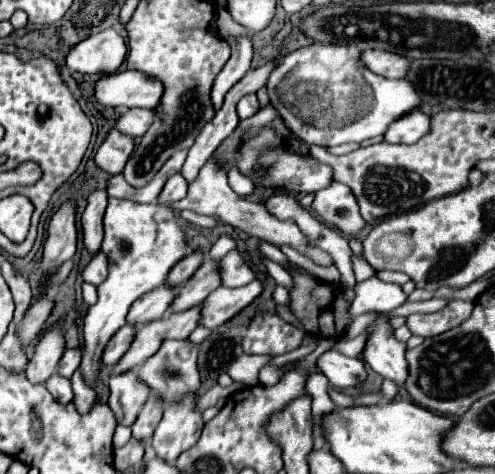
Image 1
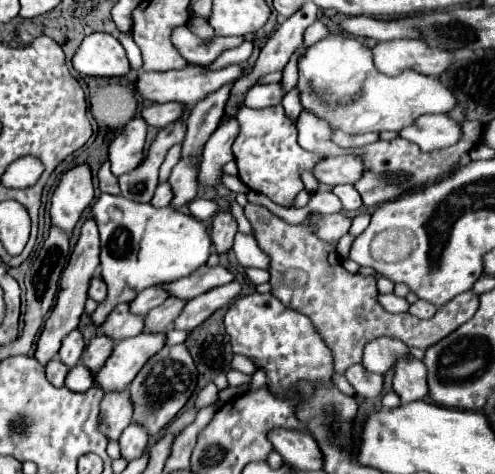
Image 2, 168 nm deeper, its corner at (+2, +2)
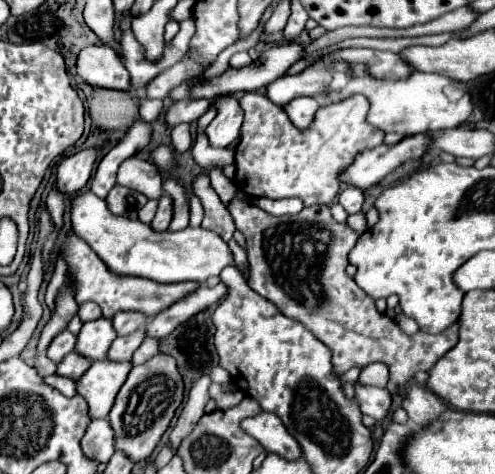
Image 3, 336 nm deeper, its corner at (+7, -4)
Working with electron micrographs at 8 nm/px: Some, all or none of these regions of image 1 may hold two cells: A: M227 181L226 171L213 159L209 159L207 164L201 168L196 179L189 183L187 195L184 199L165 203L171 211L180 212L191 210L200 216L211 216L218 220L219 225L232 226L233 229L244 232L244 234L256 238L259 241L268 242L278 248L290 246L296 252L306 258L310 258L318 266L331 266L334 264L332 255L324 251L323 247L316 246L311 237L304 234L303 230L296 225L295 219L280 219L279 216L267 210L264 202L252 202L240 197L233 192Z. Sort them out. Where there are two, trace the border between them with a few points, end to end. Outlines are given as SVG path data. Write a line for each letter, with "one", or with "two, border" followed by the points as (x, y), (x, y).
A: one

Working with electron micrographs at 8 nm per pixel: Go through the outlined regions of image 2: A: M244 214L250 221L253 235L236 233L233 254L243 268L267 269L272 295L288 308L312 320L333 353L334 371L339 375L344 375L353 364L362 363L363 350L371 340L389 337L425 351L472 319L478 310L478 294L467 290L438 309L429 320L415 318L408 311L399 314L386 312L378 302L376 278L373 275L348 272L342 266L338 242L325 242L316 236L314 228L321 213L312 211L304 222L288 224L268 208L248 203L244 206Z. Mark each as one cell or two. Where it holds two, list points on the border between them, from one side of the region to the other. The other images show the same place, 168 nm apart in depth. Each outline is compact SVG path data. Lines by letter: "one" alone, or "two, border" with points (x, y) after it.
A: two, border (253, 235), (257, 245), (268, 257), (267, 269)

